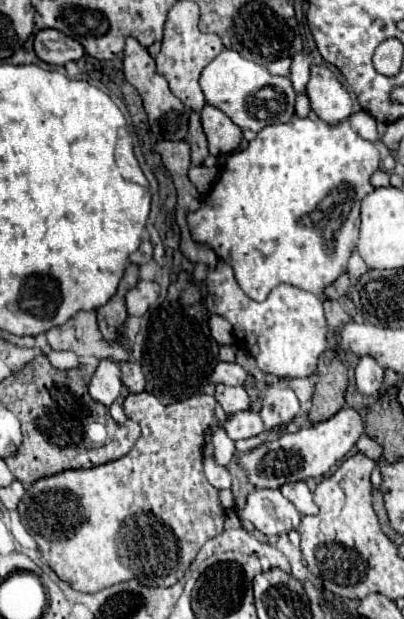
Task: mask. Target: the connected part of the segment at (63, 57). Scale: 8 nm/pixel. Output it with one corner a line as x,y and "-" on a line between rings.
41,29
35,35
35,53
49,65
65,65
83,57
83,47
57,29

